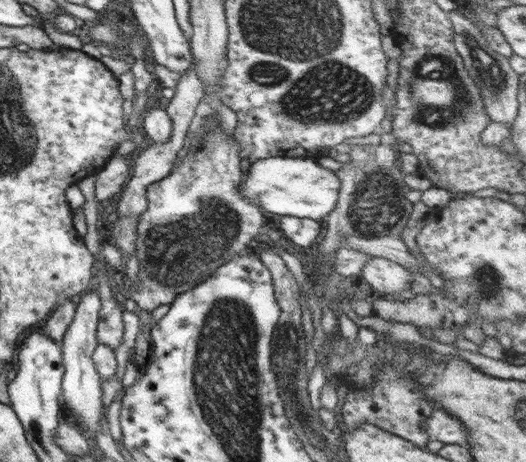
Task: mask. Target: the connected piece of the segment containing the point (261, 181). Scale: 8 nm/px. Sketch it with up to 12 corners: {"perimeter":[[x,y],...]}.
{"perimeter":[[316,158],[251,162],[241,196],[324,222],[341,180]]}

